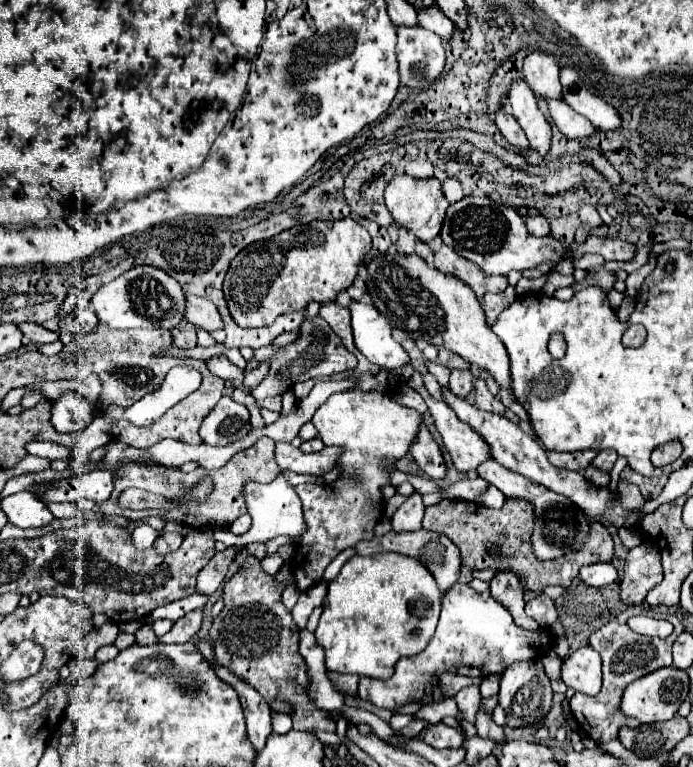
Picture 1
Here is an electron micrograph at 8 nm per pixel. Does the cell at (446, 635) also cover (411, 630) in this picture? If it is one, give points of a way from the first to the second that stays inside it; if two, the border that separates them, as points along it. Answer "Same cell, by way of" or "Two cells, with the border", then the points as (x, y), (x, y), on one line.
Two cells, with the border (395, 666), (401, 658), (417, 655), (429, 645), (430, 639), (433, 639), (434, 631), (436, 631), (444, 595)

